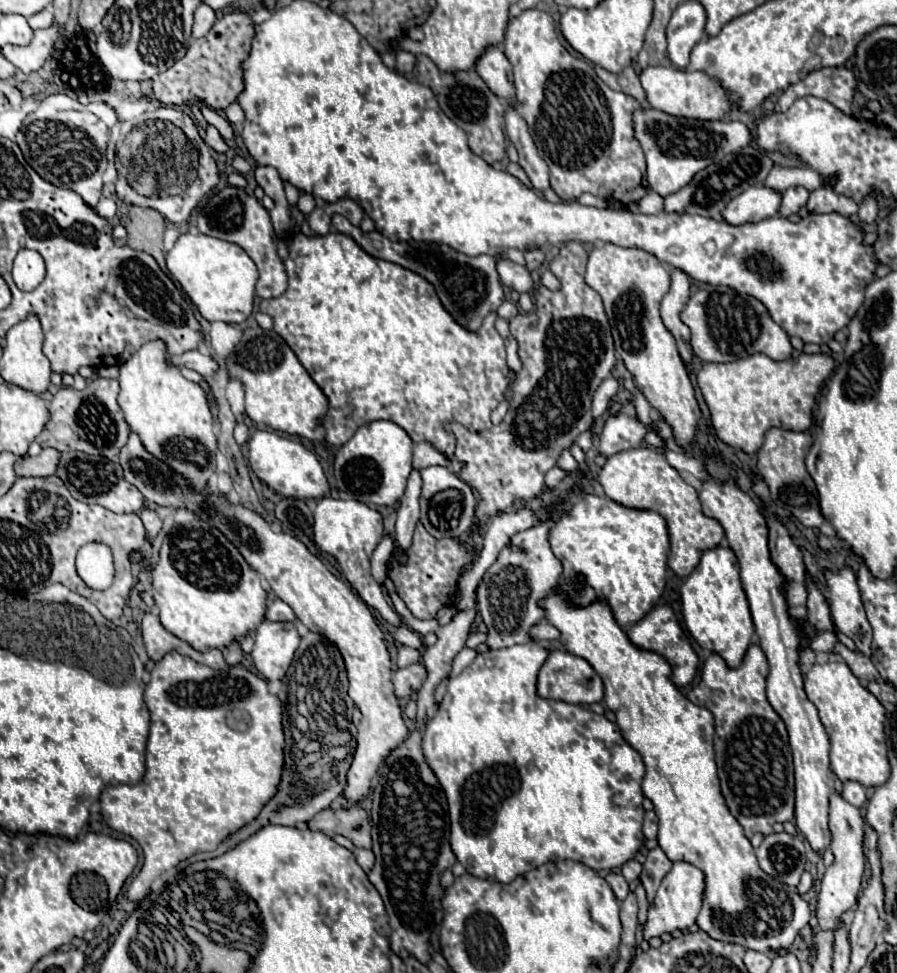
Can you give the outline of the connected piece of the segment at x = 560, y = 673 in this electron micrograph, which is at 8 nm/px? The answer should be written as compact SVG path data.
M553 650L549 652L547 662L539 670L537 692L541 698L561 700L569 704L593 704L593 702L603 700L603 682L585 658L575 656L571 652L563 652L563 650Z

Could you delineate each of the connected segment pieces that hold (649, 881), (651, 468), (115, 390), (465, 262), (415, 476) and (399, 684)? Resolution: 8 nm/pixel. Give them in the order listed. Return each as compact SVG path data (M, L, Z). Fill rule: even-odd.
M655 848L655 850L649 850L647 854L647 860L643 864L643 872L641 872L641 884L645 886L647 890L647 899L651 904L655 897L655 892L663 880L663 876L671 870L673 862L665 856L665 852L661 848Z
M643 446L609 456L607 464L599 472L599 482L605 488L605 494L617 504L639 510L653 510L665 518L671 540L669 568L677 576L689 576L699 564L701 554L723 542L723 528L715 518L703 514L697 490L689 486L679 476L679 472L665 460L665 456L655 448Z
M101 376L91 378L83 390L73 390L69 386L59 388L53 400L49 402L51 420L45 426L45 436L41 434L43 446L59 446L61 450L61 444L65 444L69 450L79 450L85 454L101 454L105 458L117 456L119 450L127 444L127 436L129 436L129 426L123 418L121 406L117 404L117 394L119 394L119 382L113 378L101 378Z
M333 214L331 230L351 236L367 254L389 260L393 264L399 264L399 266L419 274L427 282L431 282L435 286L435 292L437 292L443 308L465 330L477 332L481 328L485 316L495 312L499 308L499 304L503 302L503 288L499 282L499 274L495 270L495 264L497 264L495 256L487 256L487 254L467 256L467 254L459 254L457 250L451 250L451 246L443 246L443 244L435 244L435 242L391 242L377 230L365 234L359 226L353 226L341 214Z
M413 470L409 480L407 480L407 490L403 498L399 500L399 510L397 510L397 532L395 540L397 544L405 550L411 544L411 536L415 530L415 524L420 517L421 498L421 474L419 470Z
M411 664L407 668L395 670L393 672L393 684L395 684L395 694L399 698L409 698L413 692L423 686L423 678L427 678L427 670L423 670L423 664Z

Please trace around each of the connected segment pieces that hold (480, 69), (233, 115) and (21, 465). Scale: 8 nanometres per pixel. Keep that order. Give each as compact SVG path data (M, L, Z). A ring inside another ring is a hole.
M491 46L485 50L485 54L479 58L477 62L477 74L483 78L483 82L487 82L489 90L511 102L511 98L515 98L515 88L513 88L513 72L511 72L511 64L507 60L507 56L503 54L503 50L499 50L497 46Z
M233 102L231 106L227 106L225 114L227 114L227 120L229 120L231 124L235 124L235 126L243 124L243 120L245 120L245 112L243 112L243 108L239 106L239 102Z
M43 448L37 456L27 456L15 464L17 476L51 476L59 464L59 452L55 448Z

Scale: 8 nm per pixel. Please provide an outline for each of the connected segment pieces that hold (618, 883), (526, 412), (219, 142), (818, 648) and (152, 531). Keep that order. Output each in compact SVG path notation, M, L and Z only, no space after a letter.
M609 874L605 880L609 882L609 886L611 886L613 894L617 896L617 900L623 902L625 896L629 894L629 884L627 884L627 880L625 880L621 874Z
M567 242L559 248L557 256L551 262L551 272L559 278L559 290L547 290L539 286L535 290L535 312L519 312L509 320L509 330L519 344L519 360L523 368L515 374L509 384L513 396L509 400L509 412L499 426L491 426L489 430L471 432L473 440L465 444L465 440L457 440L455 458L465 462L459 478L465 480L479 494L477 518L485 524L499 510L505 510L513 504L515 498L535 498L543 490L543 476L549 468L553 468L563 454L569 450L579 434L591 430L591 400L599 384L611 376L615 366L615 346L609 328L609 320L603 310L603 302L599 294L585 284L583 274L587 266L587 250L579 242Z
M209 125L206 129L206 136L204 139L213 150L217 150L217 152L227 152L227 144L223 142L223 138L221 138L221 134L217 132L217 128L215 126Z
M821 632L819 636L813 638L811 648L813 648L815 652L827 652L827 654L831 654L835 642L837 642L837 634L835 634L835 632Z
M144 508L140 511L139 516L146 527L149 541L152 541L162 528L162 521L158 518L156 513L148 508Z

